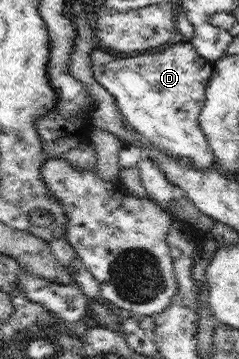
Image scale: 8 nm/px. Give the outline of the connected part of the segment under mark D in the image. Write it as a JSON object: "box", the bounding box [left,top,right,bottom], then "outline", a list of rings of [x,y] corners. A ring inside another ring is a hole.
{"box":[90,42,216,170],"outline":[[[191,42],[136,56],[115,56],[97,46],[90,58],[94,78],[114,96],[122,116],[144,140],[151,140],[161,152],[177,158],[179,164],[193,164],[197,170],[207,170],[216,164],[199,123],[213,63],[200,56]]]}

